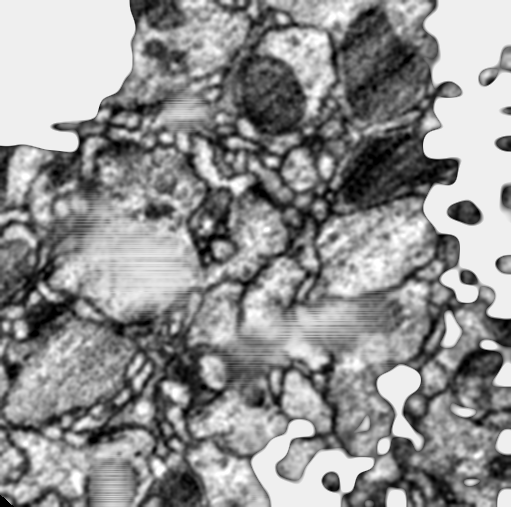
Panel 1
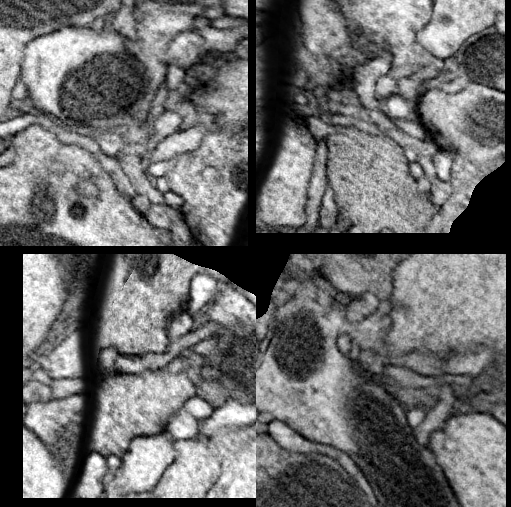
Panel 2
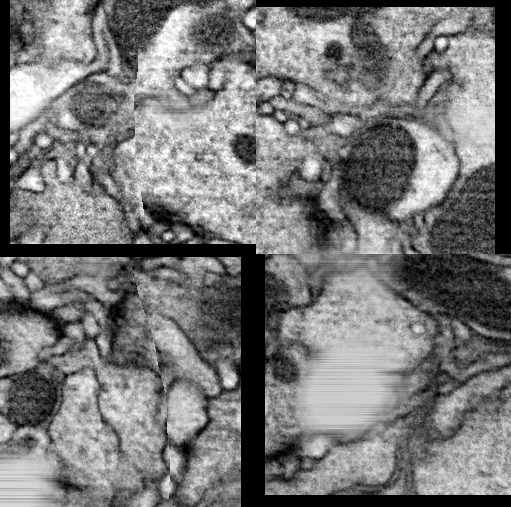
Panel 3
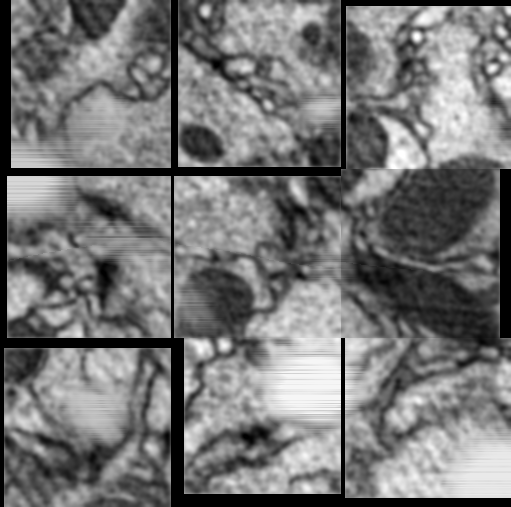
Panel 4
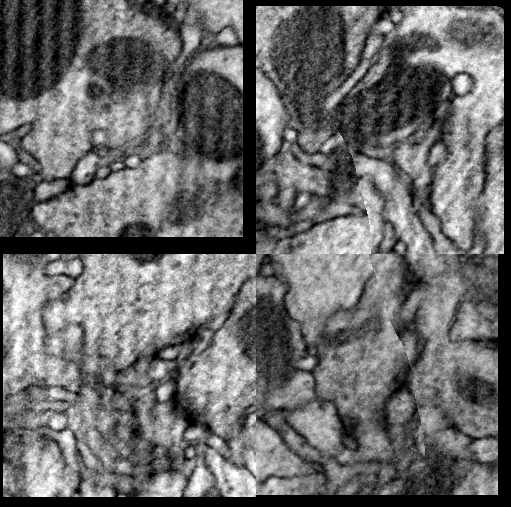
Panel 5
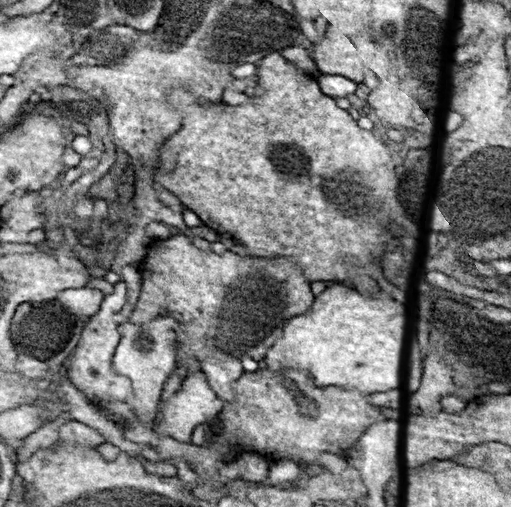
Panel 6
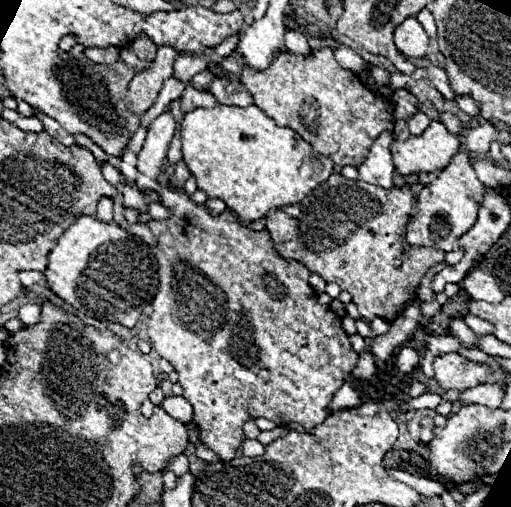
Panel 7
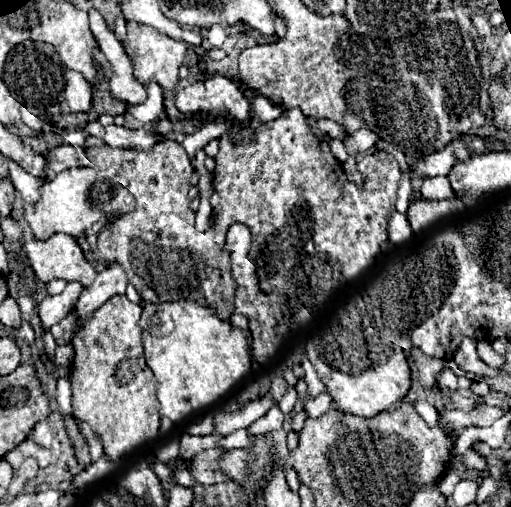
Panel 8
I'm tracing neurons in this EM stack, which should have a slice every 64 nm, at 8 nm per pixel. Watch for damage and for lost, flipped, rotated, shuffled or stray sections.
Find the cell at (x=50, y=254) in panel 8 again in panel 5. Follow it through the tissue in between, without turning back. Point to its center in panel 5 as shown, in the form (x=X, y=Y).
(x=318, y=422)

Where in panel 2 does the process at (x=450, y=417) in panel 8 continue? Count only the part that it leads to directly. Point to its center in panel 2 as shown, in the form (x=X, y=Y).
(x=271, y=502)

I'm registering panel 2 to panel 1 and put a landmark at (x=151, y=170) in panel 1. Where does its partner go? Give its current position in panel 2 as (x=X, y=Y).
(x=202, y=192)

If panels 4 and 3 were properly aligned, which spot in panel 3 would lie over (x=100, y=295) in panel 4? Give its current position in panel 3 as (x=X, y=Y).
(x=109, y=340)

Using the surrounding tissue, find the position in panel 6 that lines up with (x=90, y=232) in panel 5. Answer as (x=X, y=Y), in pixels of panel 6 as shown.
(x=275, y=114)

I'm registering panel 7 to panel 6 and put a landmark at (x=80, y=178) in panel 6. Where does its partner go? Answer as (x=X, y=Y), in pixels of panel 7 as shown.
(x=439, y=402)

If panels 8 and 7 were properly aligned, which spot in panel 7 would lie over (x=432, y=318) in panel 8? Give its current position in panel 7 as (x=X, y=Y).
(x=39, y=351)

